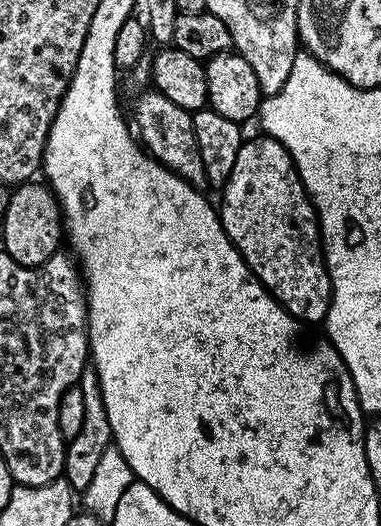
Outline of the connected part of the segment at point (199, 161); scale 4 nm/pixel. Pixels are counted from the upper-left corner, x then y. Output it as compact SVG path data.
M145 89L138 95L141 96L133 103L132 122L135 127L137 122L136 130L144 150L192 187L204 188L207 184L207 173L203 169L203 157L199 157L199 141L195 141L195 125L190 111L179 109L179 105L167 101L167 97L163 97L163 93L156 89Z

